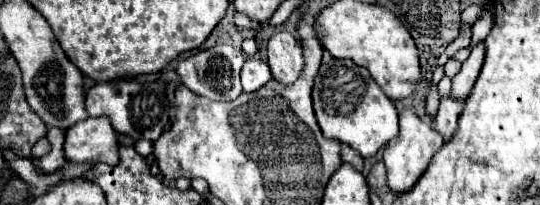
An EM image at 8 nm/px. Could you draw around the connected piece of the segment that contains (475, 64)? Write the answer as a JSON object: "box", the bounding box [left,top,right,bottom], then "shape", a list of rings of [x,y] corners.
{"box":[453,43,485,99],"shape":[[[477,43],[475,47],[471,47],[471,55],[469,59],[463,63],[461,71],[453,77],[453,93],[461,99],[467,99],[467,95],[471,93],[473,89],[473,83],[483,67],[483,61],[485,61],[485,45],[483,43]]]}

